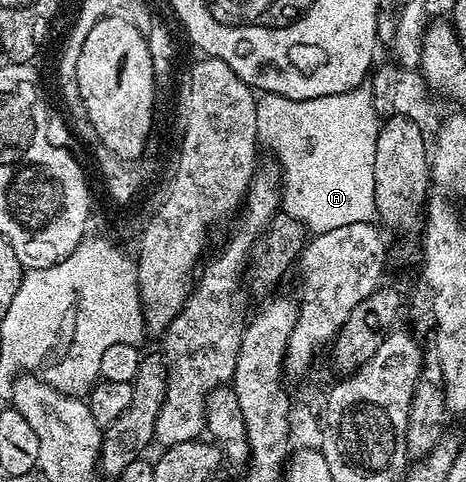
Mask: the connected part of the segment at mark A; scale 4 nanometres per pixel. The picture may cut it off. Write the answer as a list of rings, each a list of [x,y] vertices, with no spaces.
[[[354,88],[316,99],[289,99],[275,93],[262,93],[257,99],[258,143],[269,148],[281,164],[280,205],[282,211],[294,217],[312,232],[328,232],[356,222],[370,223],[375,211],[376,140],[381,122],[373,110],[370,97]]]

